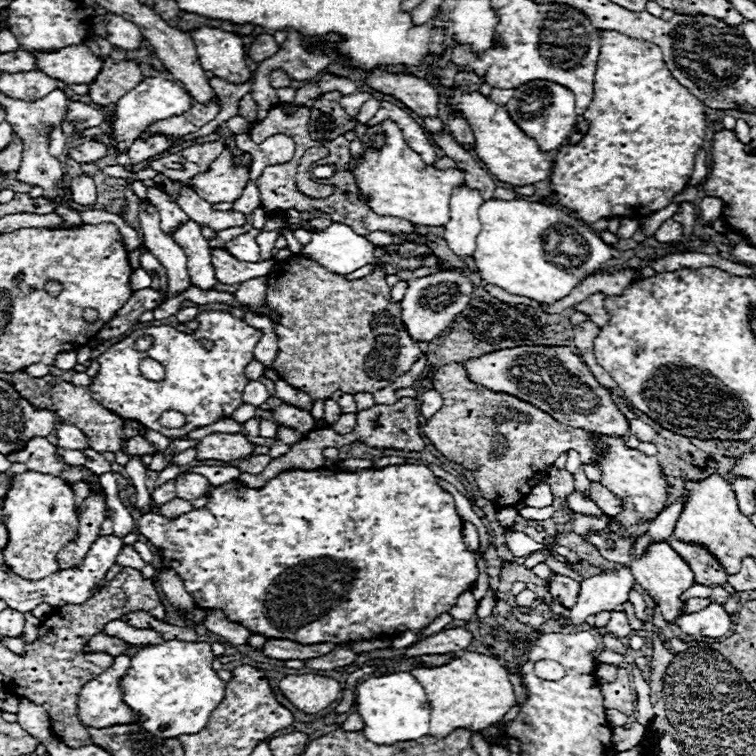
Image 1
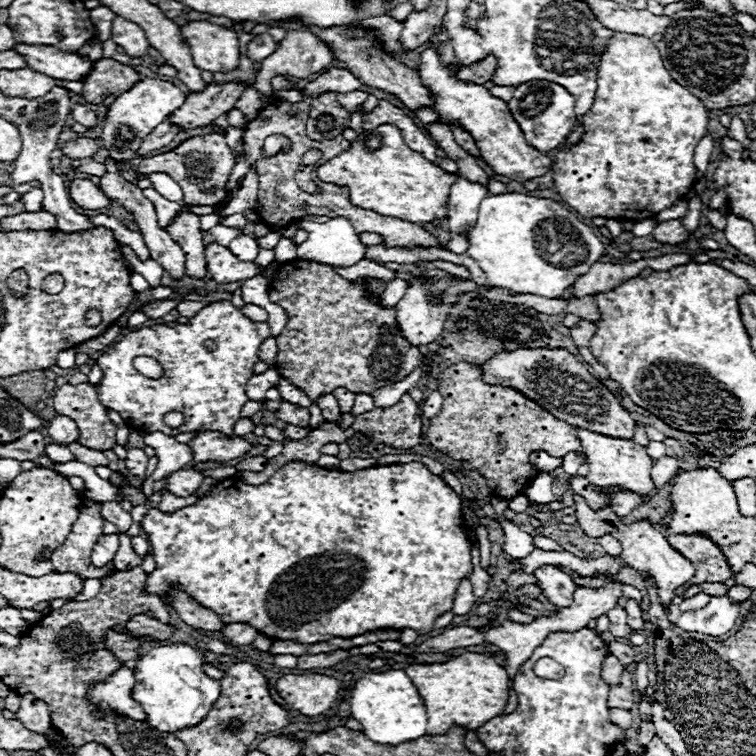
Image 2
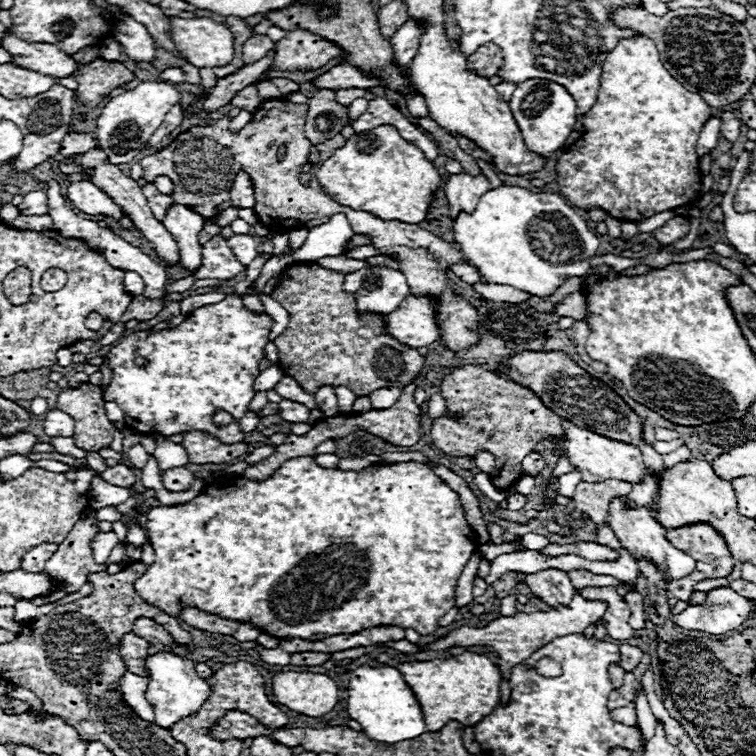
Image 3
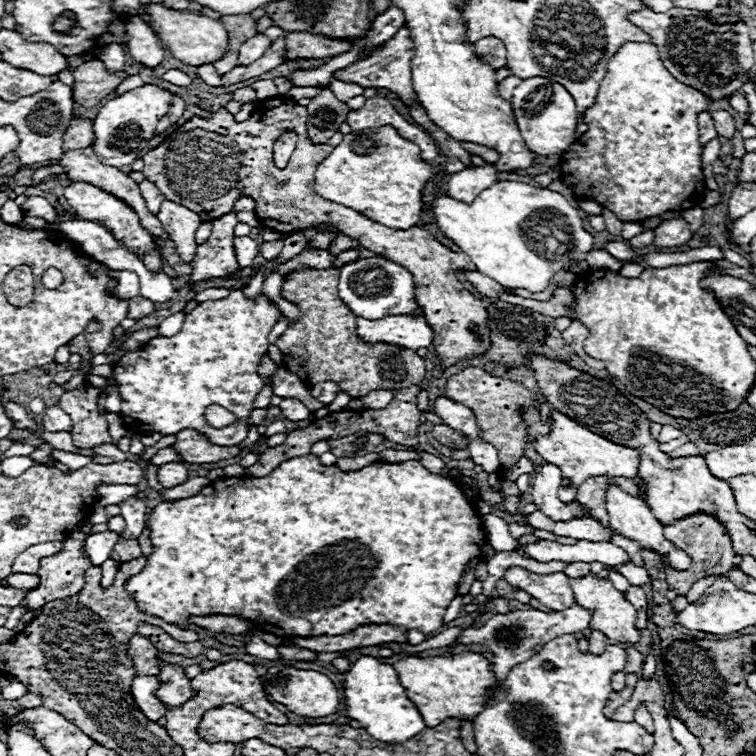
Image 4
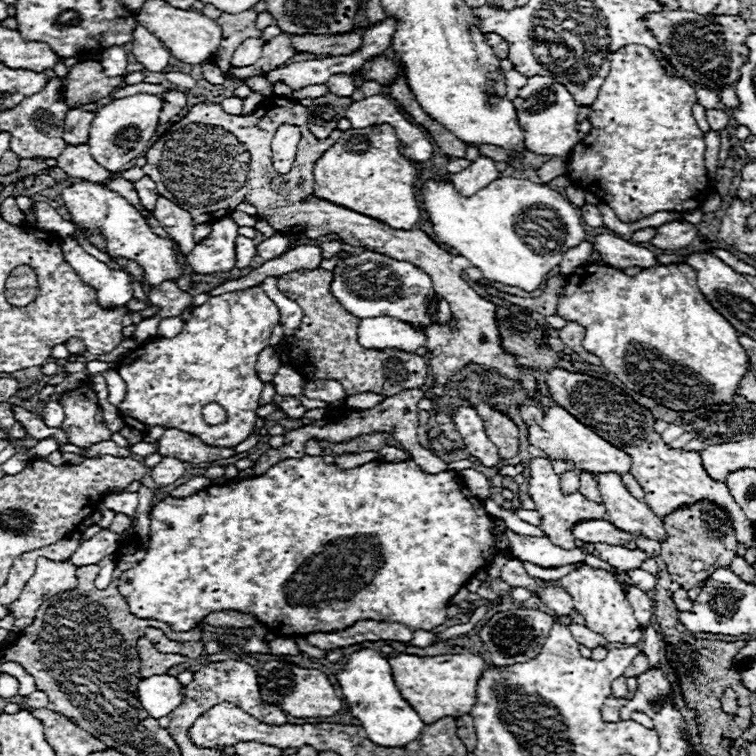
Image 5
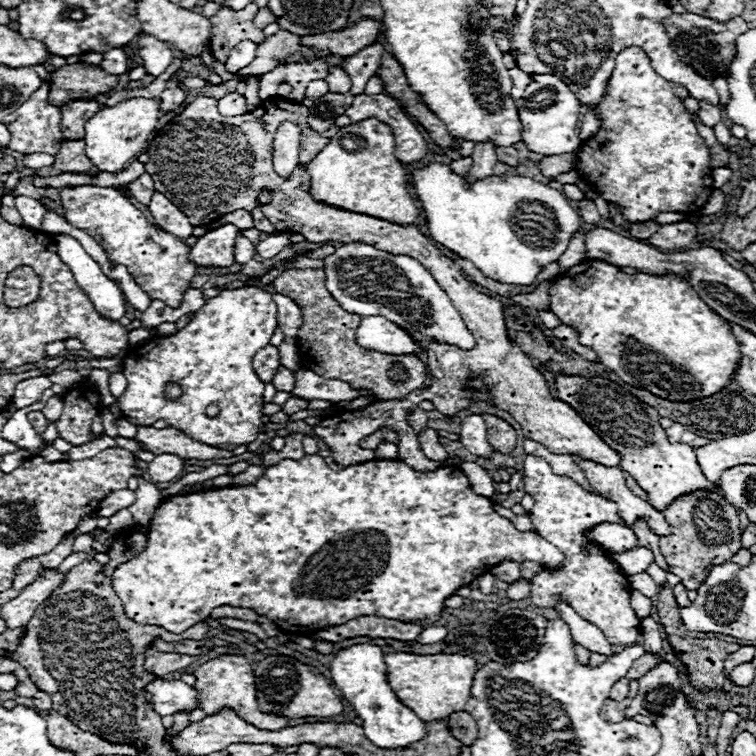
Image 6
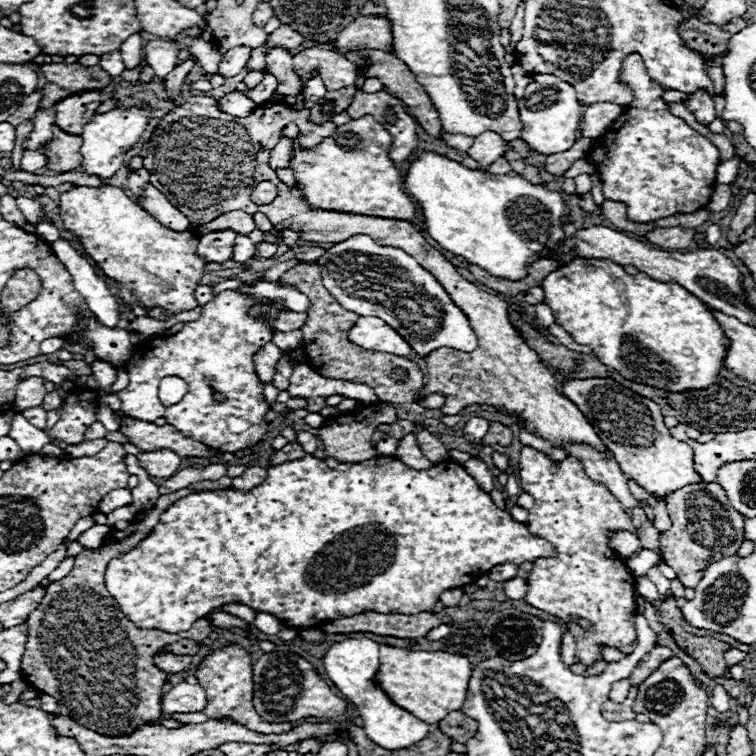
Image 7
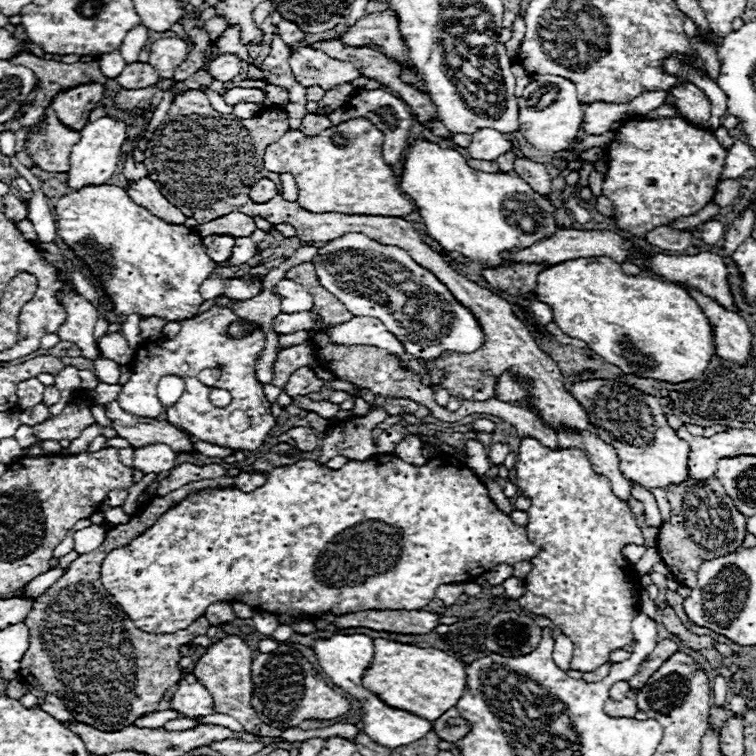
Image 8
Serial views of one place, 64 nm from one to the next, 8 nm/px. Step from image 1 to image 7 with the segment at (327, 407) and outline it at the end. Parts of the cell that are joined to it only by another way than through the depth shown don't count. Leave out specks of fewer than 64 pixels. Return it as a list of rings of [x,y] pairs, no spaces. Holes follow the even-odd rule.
[[[300,364],[294,368],[294,374],[290,378],[290,386],[286,392],[298,398],[318,398],[318,396],[328,398],[328,396],[340,394],[344,398],[360,400],[364,404],[378,402],[378,396],[374,394],[372,388],[364,384],[354,384],[348,380],[328,380],[306,364]]]

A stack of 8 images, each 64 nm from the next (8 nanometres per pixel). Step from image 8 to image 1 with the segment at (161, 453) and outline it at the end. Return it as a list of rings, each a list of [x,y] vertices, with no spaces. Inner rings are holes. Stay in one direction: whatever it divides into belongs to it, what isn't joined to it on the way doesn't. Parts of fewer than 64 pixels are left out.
[[[180,474],[176,482],[176,492],[178,492],[178,498],[182,500],[196,500],[204,496],[208,488],[210,488],[210,482],[200,474]]]

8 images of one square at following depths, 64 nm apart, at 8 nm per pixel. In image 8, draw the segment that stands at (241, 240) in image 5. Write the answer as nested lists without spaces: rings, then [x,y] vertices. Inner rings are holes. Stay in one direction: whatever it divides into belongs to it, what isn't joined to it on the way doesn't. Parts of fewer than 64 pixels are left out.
[[[248,236],[246,238],[236,238],[236,244],[234,244],[234,250],[232,250],[230,262],[234,266],[246,264],[254,254],[258,254],[258,248],[256,248],[256,244]]]

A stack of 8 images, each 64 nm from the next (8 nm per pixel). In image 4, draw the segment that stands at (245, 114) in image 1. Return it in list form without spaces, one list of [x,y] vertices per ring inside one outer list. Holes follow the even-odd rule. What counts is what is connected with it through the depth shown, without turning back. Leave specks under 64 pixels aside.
[[[244,86],[244,88],[234,90],[234,92],[232,92],[232,100],[240,102],[240,104],[256,104],[256,102],[258,102],[256,92],[254,92],[254,88],[250,88],[250,86]]]

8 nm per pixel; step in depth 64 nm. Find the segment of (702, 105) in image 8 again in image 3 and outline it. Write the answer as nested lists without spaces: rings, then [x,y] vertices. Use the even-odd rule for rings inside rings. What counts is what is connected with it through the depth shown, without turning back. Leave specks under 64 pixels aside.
[[[724,112],[724,114],[722,114],[720,130],[722,130],[722,136],[724,136],[726,140],[730,140],[730,142],[738,140],[738,136],[740,136],[740,126],[742,126],[742,122],[740,122],[740,118],[738,118],[736,114],[732,114],[732,112]]]

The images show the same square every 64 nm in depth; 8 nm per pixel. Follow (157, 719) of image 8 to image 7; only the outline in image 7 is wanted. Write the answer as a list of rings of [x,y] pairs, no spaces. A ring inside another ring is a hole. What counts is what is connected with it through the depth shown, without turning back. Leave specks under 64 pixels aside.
[[[195,712],[195,713],[174,713],[174,714],[161,714],[159,724],[162,723],[165,719],[174,719],[184,724],[198,724],[204,723],[209,718],[203,712]]]

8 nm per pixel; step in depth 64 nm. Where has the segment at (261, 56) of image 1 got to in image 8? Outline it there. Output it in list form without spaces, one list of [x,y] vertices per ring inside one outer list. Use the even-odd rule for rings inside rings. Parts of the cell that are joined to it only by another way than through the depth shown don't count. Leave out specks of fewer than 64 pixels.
[[[220,54],[220,56],[212,62],[208,74],[210,74],[214,80],[226,82],[226,80],[232,80],[232,78],[240,72],[240,68],[242,68],[242,60],[240,60],[236,54]]]

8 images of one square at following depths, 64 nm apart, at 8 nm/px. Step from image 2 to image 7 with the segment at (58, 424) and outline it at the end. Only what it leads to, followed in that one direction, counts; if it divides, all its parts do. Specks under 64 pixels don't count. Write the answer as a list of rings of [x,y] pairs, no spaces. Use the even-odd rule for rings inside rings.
[[[48,392],[48,394],[44,396],[42,408],[44,408],[46,412],[50,412],[50,410],[58,410],[58,408],[60,408],[60,404],[62,404],[60,394],[58,394],[58,392]]]

